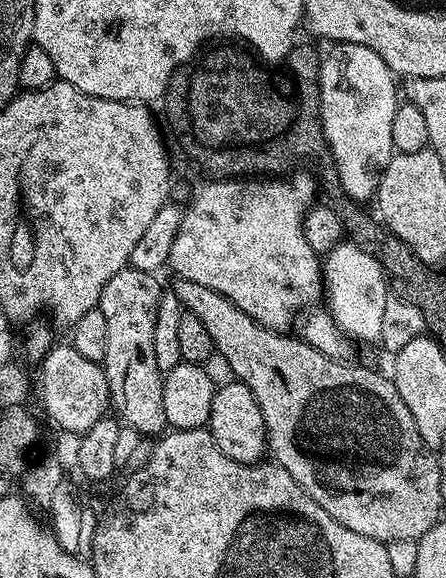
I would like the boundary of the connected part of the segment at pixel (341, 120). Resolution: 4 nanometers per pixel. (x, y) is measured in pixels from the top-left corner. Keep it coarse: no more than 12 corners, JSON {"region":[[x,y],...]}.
{"region":[[363,45],[320,61],[341,192],[369,202],[396,150],[396,74]]}

